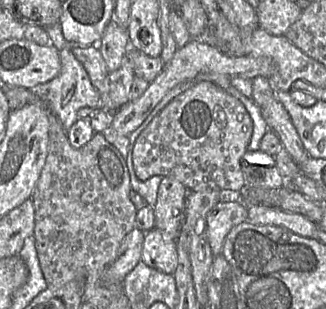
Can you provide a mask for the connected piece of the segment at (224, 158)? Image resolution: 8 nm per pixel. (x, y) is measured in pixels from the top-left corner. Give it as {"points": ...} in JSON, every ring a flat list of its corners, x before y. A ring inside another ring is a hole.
{"points":[[203,81,174,98,140,134,135,142,132,158,138,179,152,176,178,180,188,191,217,190,238,194,247,187,241,170,241,159,248,150,253,133,253,121,244,105,218,85]]}

